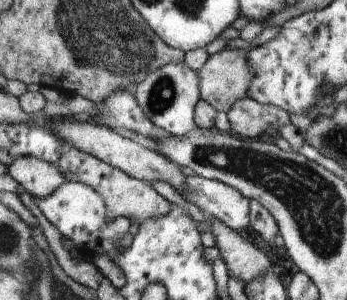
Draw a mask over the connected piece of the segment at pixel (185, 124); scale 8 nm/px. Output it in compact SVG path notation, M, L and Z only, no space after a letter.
M169 63L157 69L151 77L147 77L139 87L135 87L135 97L143 109L143 113L161 129L165 129L173 137L185 137L197 127L195 109L201 99L201 77L199 71L191 69L187 63Z

